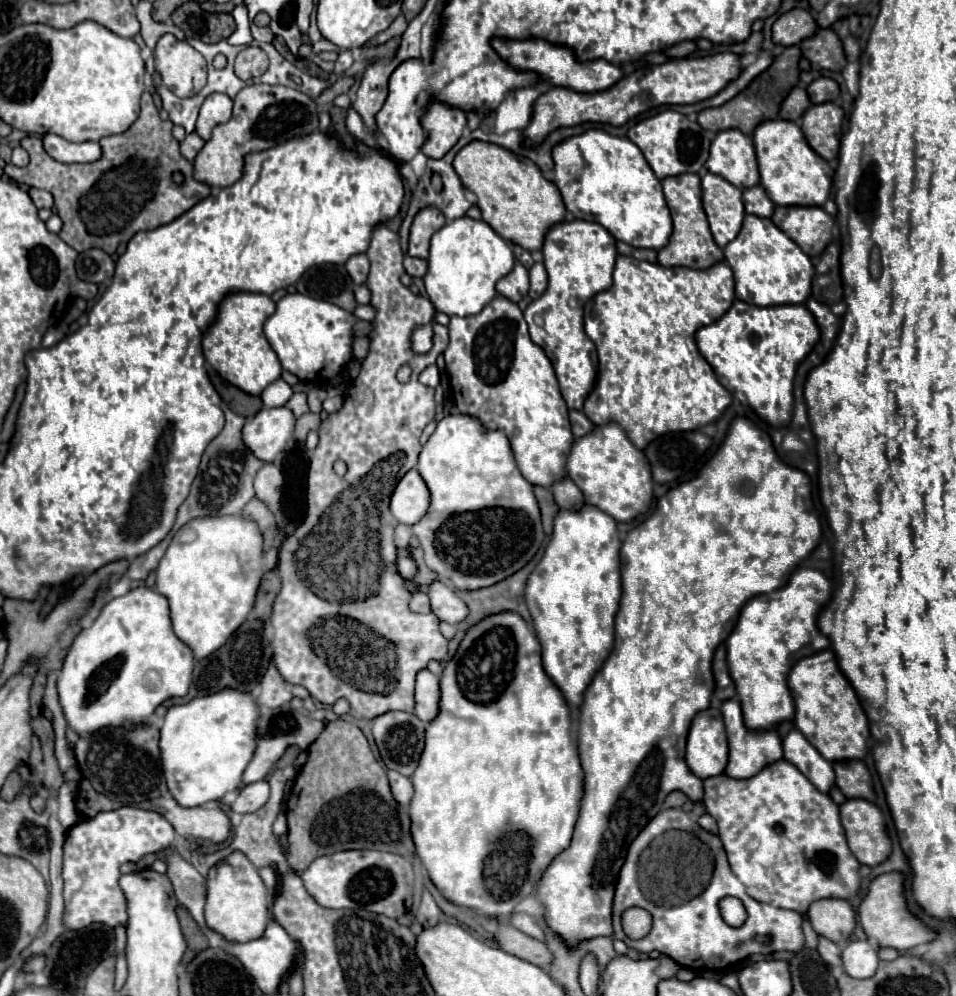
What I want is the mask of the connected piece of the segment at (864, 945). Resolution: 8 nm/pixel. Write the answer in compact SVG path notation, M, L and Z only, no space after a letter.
M852 940L842 950L844 970L852 978L866 978L874 976L878 968L878 952L866 940Z

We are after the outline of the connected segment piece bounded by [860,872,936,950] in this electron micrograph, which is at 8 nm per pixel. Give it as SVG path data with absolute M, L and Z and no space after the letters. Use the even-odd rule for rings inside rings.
M888 872L878 878L874 878L868 886L868 894L860 904L860 922L868 938L878 940L880 946L890 946L896 950L908 950L918 944L934 940L936 932L926 928L906 906L904 898L904 876L900 872Z

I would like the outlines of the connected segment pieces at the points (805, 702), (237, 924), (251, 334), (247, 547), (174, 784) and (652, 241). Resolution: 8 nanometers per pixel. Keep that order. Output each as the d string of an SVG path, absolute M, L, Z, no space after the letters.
M822 650L798 660L790 670L788 686L795 704L795 728L818 748L826 760L864 760L866 740L870 736L868 718L850 688L850 682L840 672L832 650Z
M242 852L230 854L226 860L212 866L208 874L208 900L206 900L206 926L228 942L256 940L266 930L268 916L268 890L258 876L258 868L242 856Z
M252 292L230 294L222 300L220 312L202 340L204 356L210 362L210 366L224 380L228 380L230 384L252 396L260 396L268 384L280 378L282 372L280 360L272 350L272 346L268 344L262 330L266 318L274 314L274 308L276 304L266 294L252 294Z
M238 514L238 516L200 516L200 518L194 518L194 520L186 522L186 524L174 534L174 538L172 538L172 542L170 542L164 558L160 560L160 564L158 564L158 568L156 568L156 590L168 598L174 632L176 632L176 636L178 636L184 644L188 644L188 646L192 648L192 652L194 652L196 658L206 658L206 656L210 656L210 652L218 650L218 648L230 638L230 634L246 620L248 612L254 608L256 592L258 592L258 586L260 586L260 580L262 580L262 574L264 574L262 542L264 542L264 538L262 538L262 532L260 532L258 524L254 524L254 520L246 520L246 516L242 516L242 514Z
M224 688L214 696L194 698L186 704L170 706L164 724L160 730L160 750L162 750L162 772L168 782L170 794L178 800L178 804L192 808L202 806L212 800L220 800L228 792L236 792L242 788L242 772L252 760L254 744L256 744L256 728L260 708L252 694L248 692L234 692L234 688Z
M592 128L554 146L552 158L554 184L564 198L566 210L574 218L598 222L616 240L634 248L660 250L668 244L672 218L664 200L662 184L634 142Z

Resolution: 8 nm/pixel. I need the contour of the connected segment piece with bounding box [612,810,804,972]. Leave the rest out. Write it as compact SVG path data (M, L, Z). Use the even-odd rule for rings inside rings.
M662 810L630 844L614 890L614 936L628 948L634 948L642 954L658 950L670 956L676 964L694 972L722 972L752 954L770 956L780 950L802 950L802 916L794 910L774 908L748 896L746 888L732 874L726 862L726 852L720 838L690 820L688 826L684 826L686 832L674 830L670 828L674 826L674 822L676 812ZM640 854L642 860L638 862ZM640 870L642 878L638 880ZM642 892L646 896L642 896ZM724 896L736 896L746 902L746 926L732 928L722 922L718 902ZM632 906L648 910L654 918L650 934L642 940L630 940L620 926L620 914ZM756 936L768 936L768 942L758 942Z

